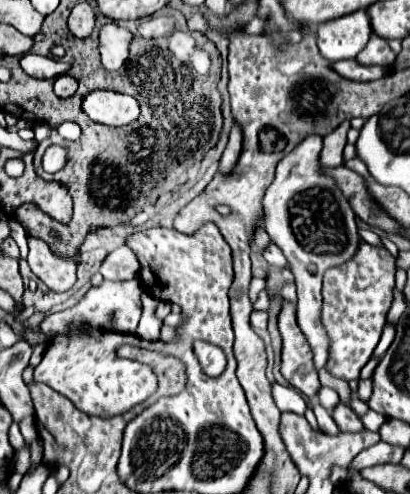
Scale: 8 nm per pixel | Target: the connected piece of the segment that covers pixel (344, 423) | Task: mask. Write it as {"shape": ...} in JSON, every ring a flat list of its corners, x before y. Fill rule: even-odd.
{"shape":[[340,403,340,405,334,407,334,411,332,411,332,419,334,419,336,425,340,427,340,431,356,433,356,431,362,431,362,429,364,429,360,417,354,415,354,411,352,411,348,405,344,405,344,403]]}

